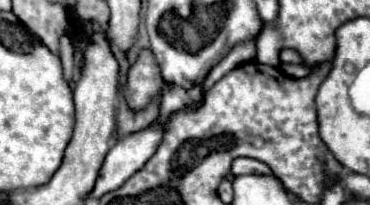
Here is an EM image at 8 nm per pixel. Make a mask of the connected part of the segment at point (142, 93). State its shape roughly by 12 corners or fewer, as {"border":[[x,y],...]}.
{"border":[[151,50],[129,68],[125,98],[133,110],[145,108],[163,78]]}

